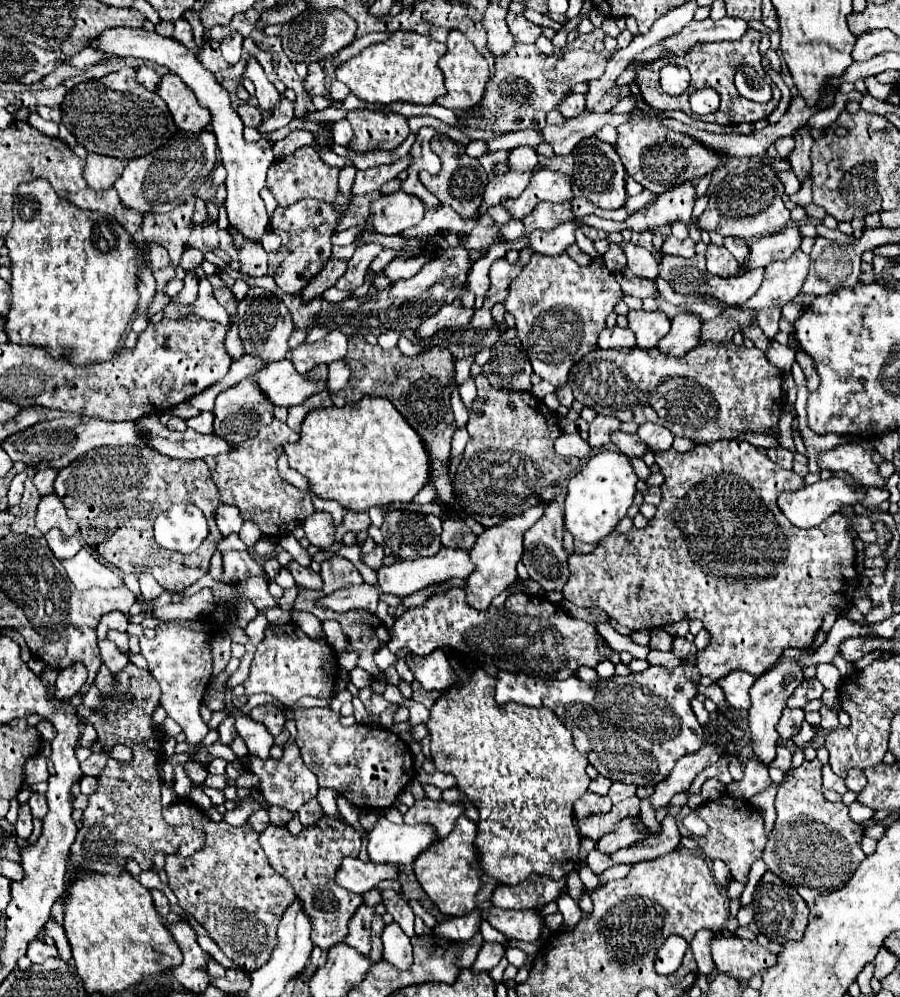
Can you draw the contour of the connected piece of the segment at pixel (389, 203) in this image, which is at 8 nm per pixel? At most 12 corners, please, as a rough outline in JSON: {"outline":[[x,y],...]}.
{"outline":[[402,190],[372,202],[380,234],[400,234],[424,218],[426,206]]}

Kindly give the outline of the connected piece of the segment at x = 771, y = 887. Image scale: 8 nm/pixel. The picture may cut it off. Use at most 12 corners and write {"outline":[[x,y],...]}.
{"outline":[[770,870],[754,890],[766,938],[802,938],[808,906]]}

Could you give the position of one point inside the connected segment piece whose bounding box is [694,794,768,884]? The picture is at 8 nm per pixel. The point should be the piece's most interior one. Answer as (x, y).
(737, 835)

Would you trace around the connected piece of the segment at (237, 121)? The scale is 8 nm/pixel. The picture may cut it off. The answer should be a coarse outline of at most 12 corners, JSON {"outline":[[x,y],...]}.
{"outline":[[144,28],[106,30],[108,56],[168,66],[212,114],[228,170],[230,226],[260,240],[272,144],[250,144],[228,90],[182,42]]}

